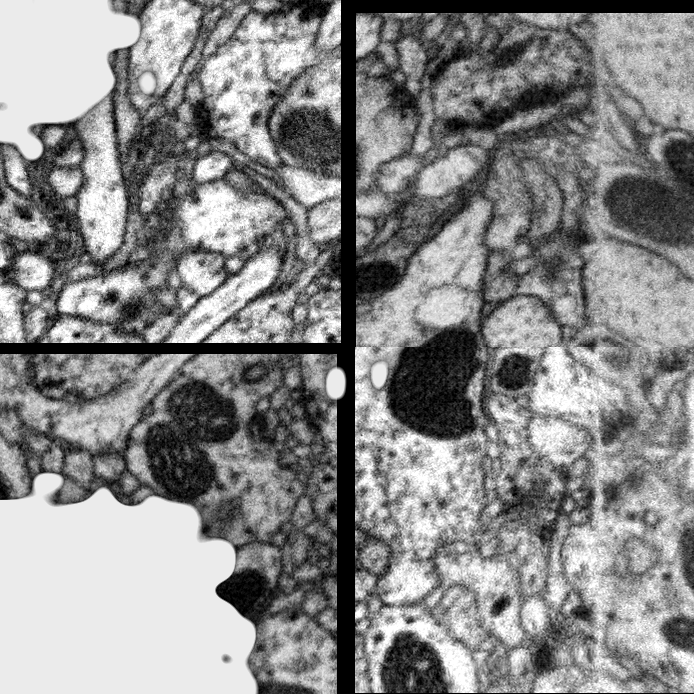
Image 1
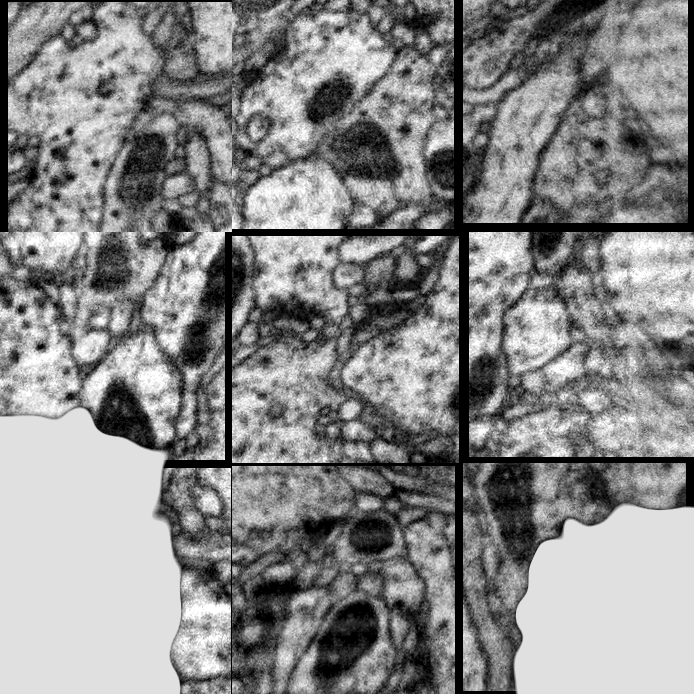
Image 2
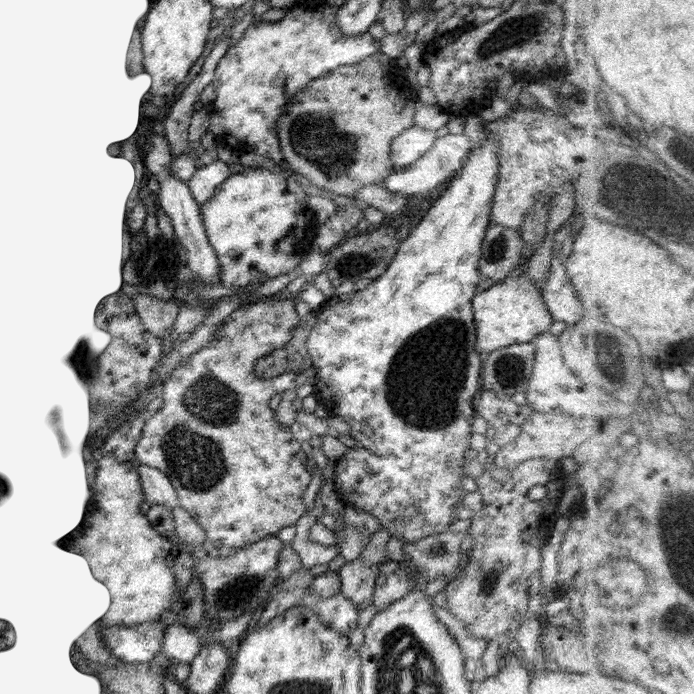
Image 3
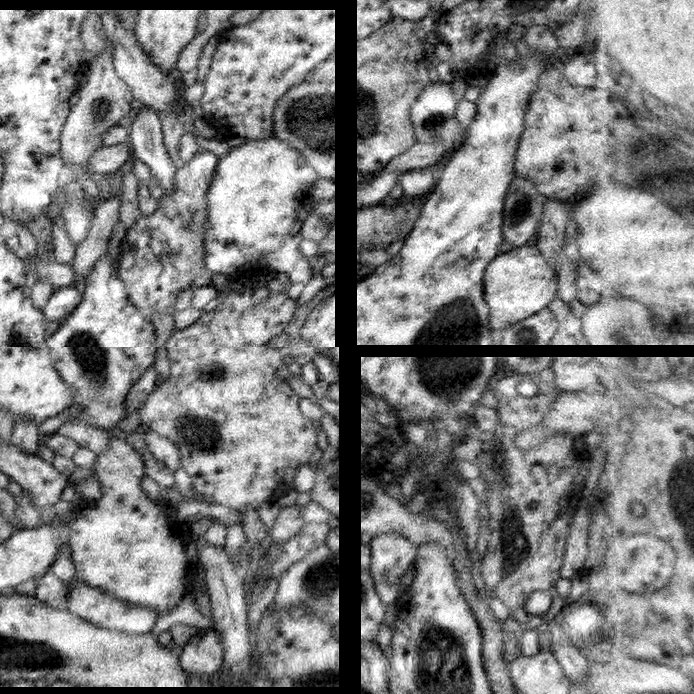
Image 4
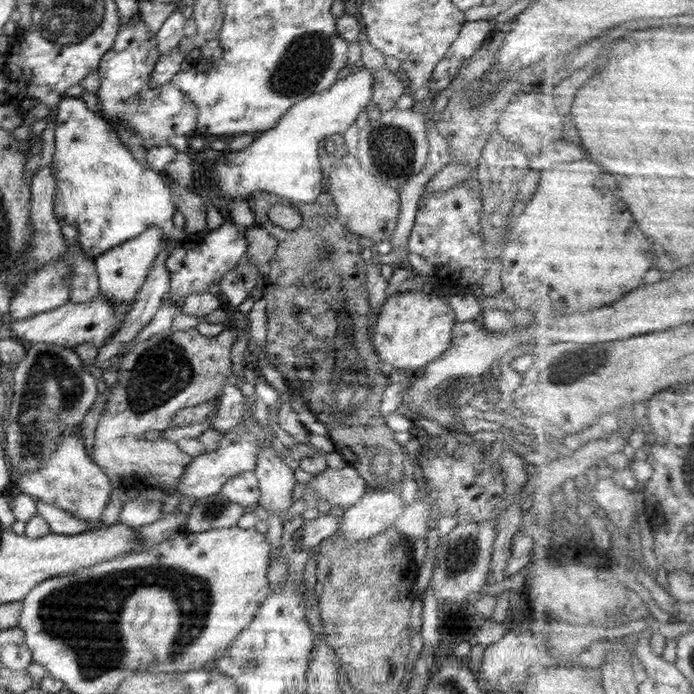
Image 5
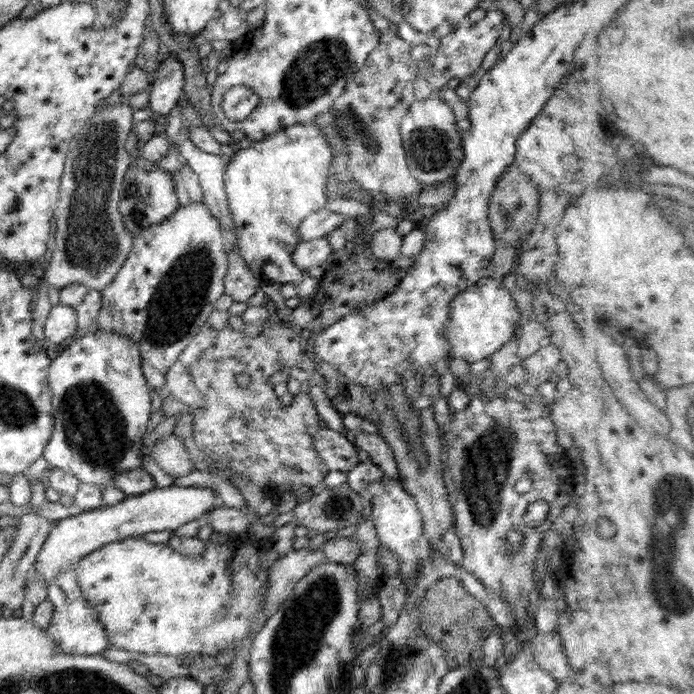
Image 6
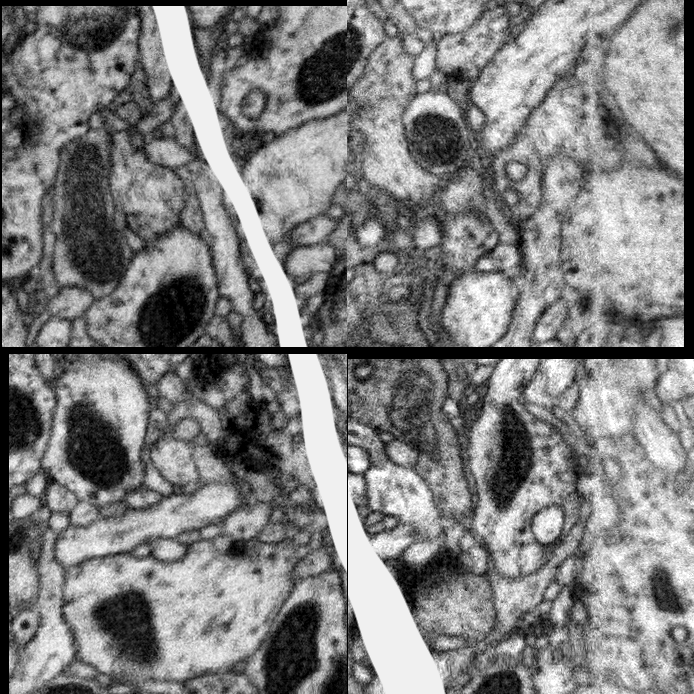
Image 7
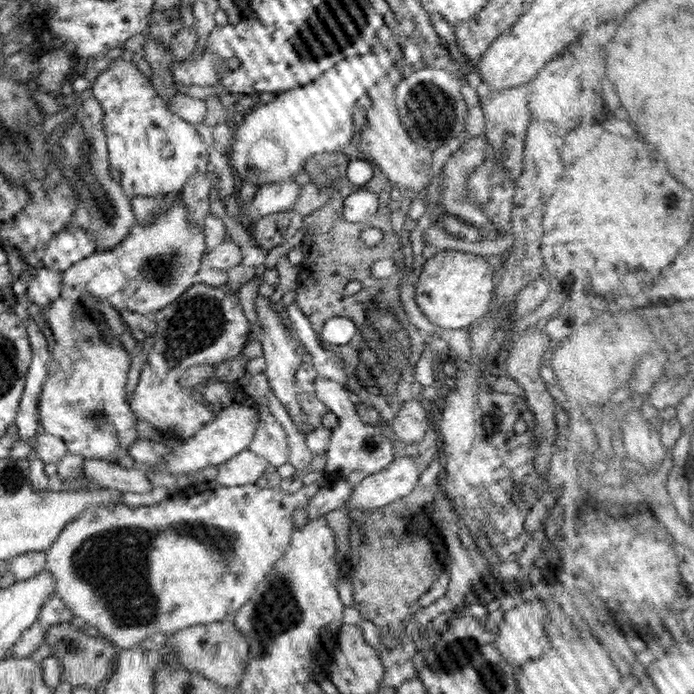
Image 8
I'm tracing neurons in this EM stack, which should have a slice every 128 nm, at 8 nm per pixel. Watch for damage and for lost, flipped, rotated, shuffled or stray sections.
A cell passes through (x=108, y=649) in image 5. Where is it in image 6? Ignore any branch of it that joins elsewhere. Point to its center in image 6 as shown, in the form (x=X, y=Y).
(x=152, y=601)

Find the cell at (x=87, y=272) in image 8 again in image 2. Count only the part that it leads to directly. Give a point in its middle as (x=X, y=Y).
(x=205, y=287)

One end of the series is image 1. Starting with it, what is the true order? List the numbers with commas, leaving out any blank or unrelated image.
1, 3, 4, 2, 6, 7, 8, 5

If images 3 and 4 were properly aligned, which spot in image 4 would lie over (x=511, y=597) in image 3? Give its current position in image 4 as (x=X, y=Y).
(x=536, y=580)

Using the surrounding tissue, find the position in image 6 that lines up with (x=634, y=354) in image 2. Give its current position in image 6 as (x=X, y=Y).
(x=591, y=345)

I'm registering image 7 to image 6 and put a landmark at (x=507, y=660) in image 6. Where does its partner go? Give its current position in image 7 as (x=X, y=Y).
(x=526, y=665)

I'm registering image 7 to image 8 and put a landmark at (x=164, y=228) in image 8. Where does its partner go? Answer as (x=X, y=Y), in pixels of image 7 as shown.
(x=169, y=275)

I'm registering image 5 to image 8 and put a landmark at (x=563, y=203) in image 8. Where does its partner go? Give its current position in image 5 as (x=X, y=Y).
(x=525, y=241)

